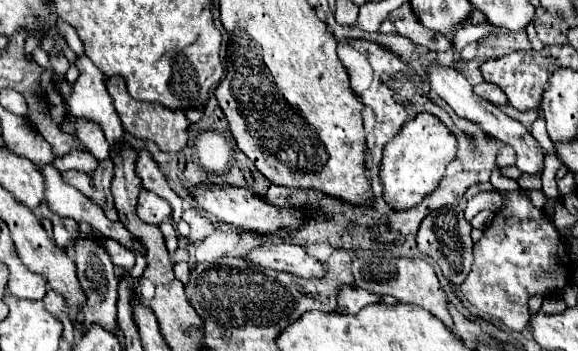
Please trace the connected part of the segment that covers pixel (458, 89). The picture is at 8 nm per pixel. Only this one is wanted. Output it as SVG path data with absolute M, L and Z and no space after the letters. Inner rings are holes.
M429 65L427 67L427 77L429 77L429 85L431 89L463 119L471 121L471 123L477 123L485 133L489 133L491 137L511 145L517 153L517 167L523 171L523 173L529 173L529 175L541 175L543 173L543 159L545 159L545 151L543 147L539 145L539 141L529 133L527 127L523 127L517 119L511 119L507 117L501 109L497 109L493 103L477 97L471 89L471 85L467 83L467 79L455 71L455 67L451 65Z

